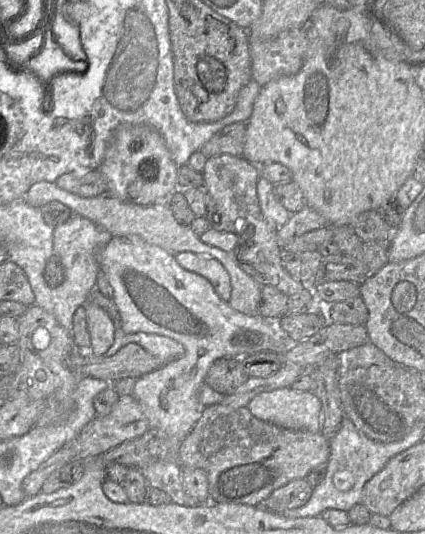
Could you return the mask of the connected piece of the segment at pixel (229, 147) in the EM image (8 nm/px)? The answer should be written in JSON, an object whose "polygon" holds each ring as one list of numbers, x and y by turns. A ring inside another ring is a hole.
{"polygon":[[233,123,215,133,199,151,207,158,221,154,242,156,246,141,246,123]]}

